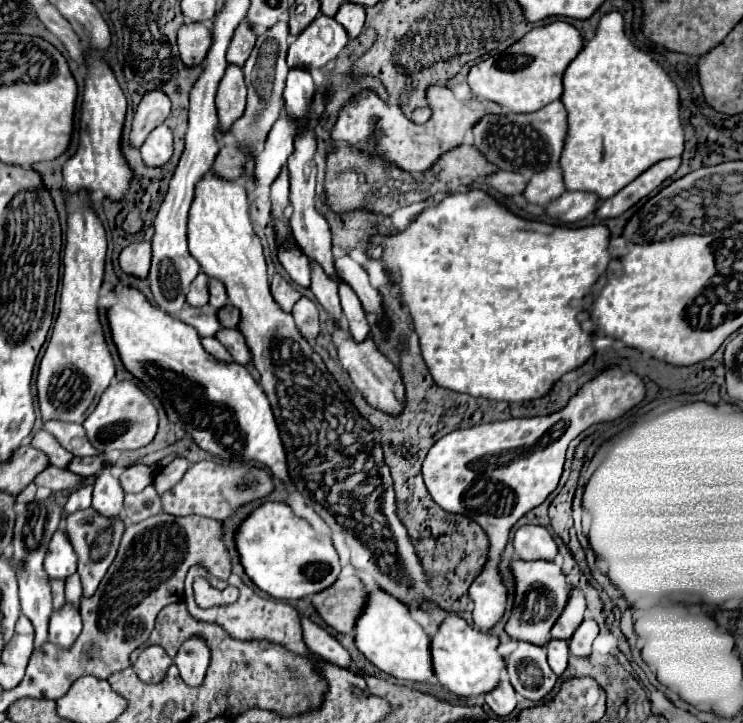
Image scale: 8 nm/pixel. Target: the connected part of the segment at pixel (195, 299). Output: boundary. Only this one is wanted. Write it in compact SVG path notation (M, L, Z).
M199 274L191 286L189 286L189 292L187 292L187 304L189 306L205 306L209 302L209 292L207 292L207 274Z

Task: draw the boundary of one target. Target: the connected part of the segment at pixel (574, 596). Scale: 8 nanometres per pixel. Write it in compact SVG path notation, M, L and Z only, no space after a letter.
M573 588L567 608L563 610L563 614L559 616L559 620L555 622L555 626L551 630L551 638L569 640L573 636L573 632L577 630L577 626L583 622L585 608L587 608L587 604L585 604L583 592L579 588Z

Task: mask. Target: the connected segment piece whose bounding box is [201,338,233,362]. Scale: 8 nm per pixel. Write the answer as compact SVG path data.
M203 338L201 340L203 342L203 348L211 354L211 356L215 356L217 360L223 360L223 362L233 362L233 358L231 358L231 354L219 344L219 340L215 340L215 338Z

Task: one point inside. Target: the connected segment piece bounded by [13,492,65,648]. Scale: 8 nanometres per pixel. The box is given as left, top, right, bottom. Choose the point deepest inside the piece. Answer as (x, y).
(37, 521)

